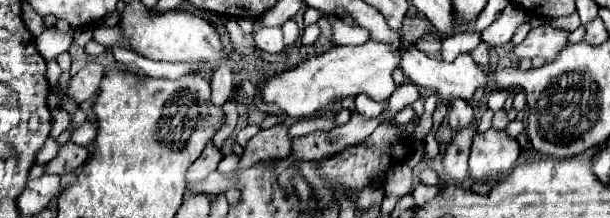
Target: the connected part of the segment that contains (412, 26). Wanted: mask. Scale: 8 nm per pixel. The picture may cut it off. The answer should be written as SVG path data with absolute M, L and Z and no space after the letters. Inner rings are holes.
M405 18L403 20L403 28L401 28L401 38L407 46L413 46L417 38L421 38L427 30L433 30L433 26L429 22L423 20L413 20L413 18Z

